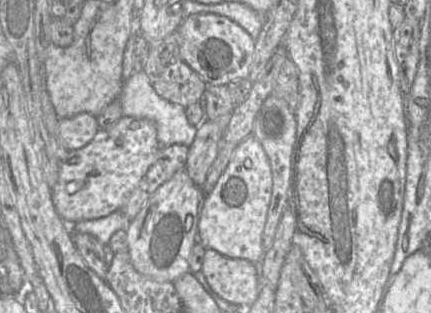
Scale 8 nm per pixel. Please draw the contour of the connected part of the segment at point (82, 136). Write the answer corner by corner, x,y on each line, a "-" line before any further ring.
83,112
58,120
58,140
68,151
86,146
99,130
96,117

